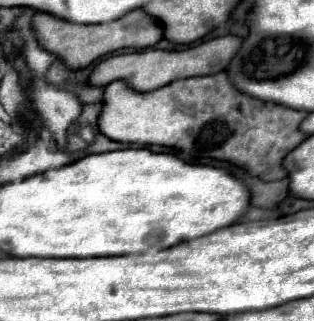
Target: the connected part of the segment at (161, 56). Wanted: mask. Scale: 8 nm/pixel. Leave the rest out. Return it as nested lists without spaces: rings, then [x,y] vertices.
[[[234,35],[226,37],[216,37],[204,43],[198,43],[194,47],[182,49],[182,51],[160,51],[160,49],[150,49],[150,51],[138,51],[138,53],[126,53],[126,55],[114,55],[104,61],[100,61],[94,71],[88,77],[88,83],[94,87],[106,87],[112,81],[126,81],[130,89],[134,91],[154,91],[160,89],[176,79],[186,79],[186,77],[196,77],[196,75],[212,75],[220,73],[228,67],[230,59],[234,53],[240,49],[242,39]]]

